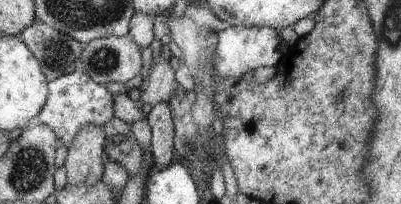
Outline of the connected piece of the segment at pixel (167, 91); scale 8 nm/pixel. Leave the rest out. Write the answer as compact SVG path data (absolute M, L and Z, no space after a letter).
M160 56L154 58L149 66L149 86L142 93L137 93L137 99L154 107L157 103L169 103L172 96L180 88L175 79L175 70L169 65L169 61Z

